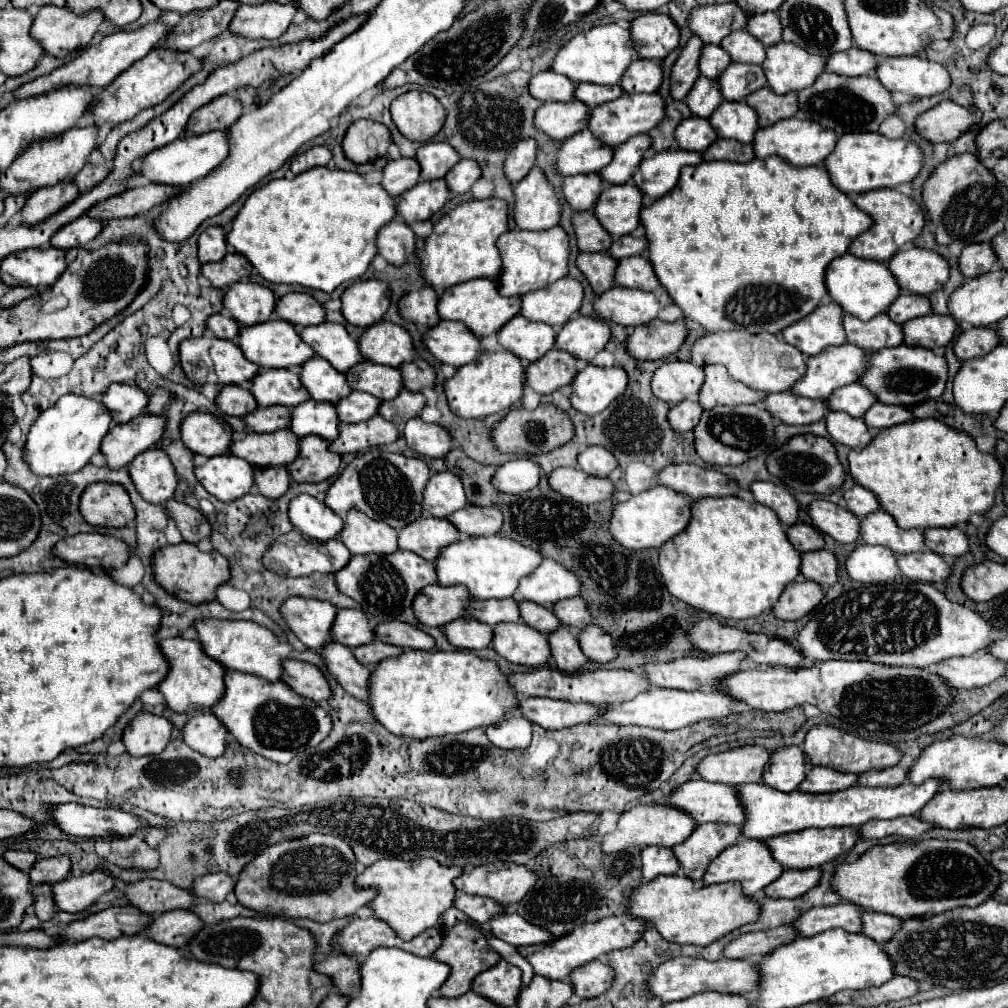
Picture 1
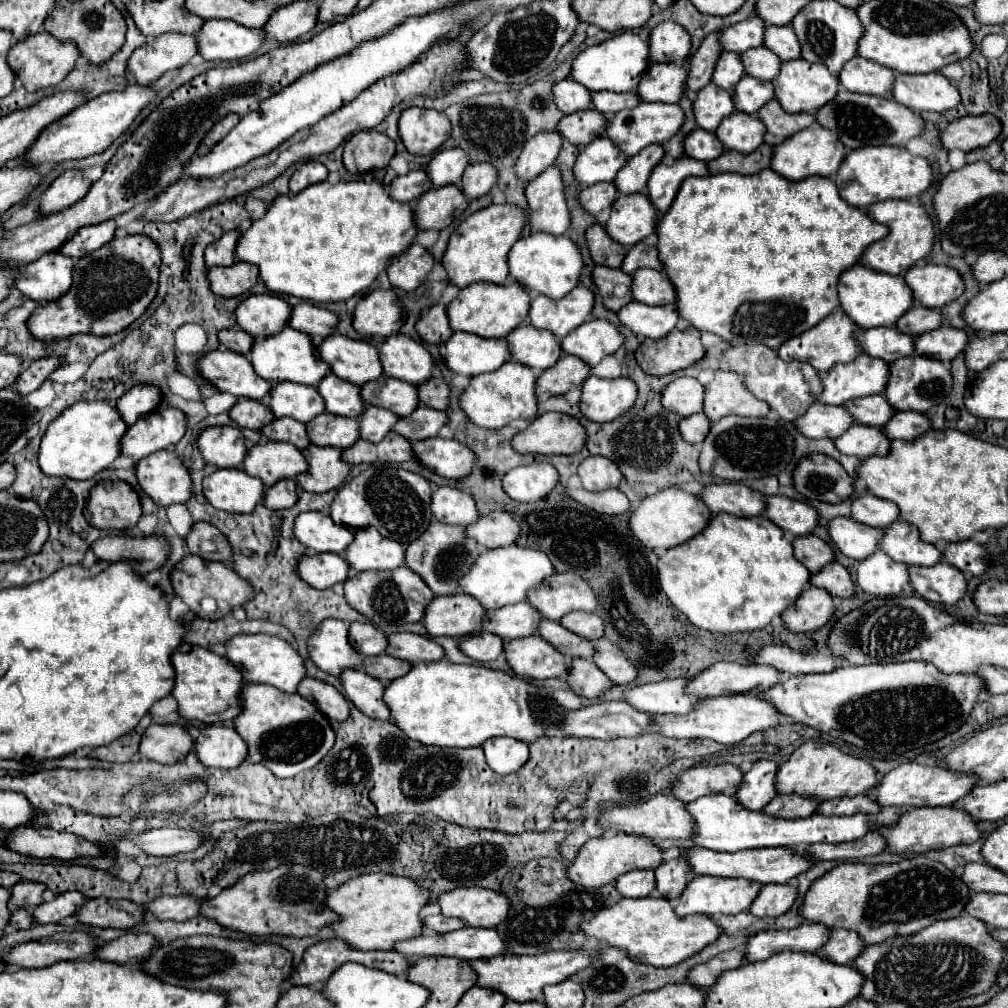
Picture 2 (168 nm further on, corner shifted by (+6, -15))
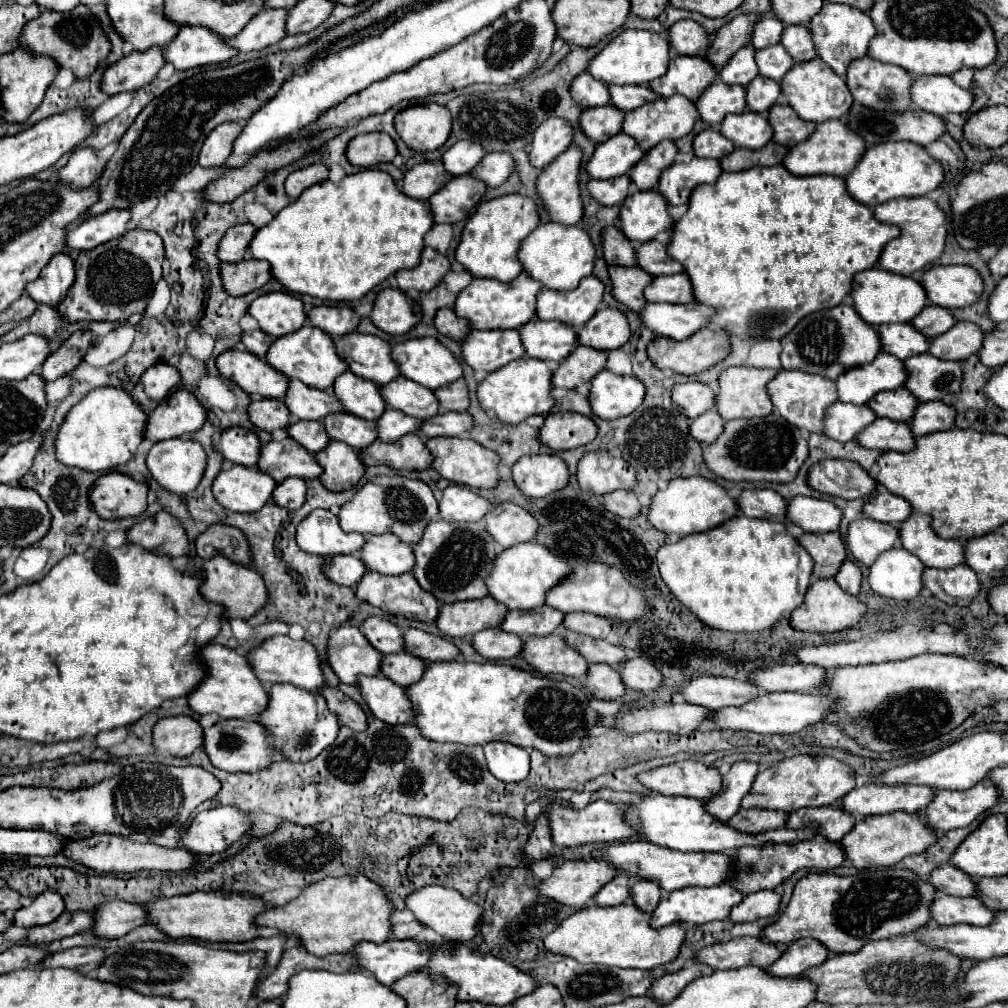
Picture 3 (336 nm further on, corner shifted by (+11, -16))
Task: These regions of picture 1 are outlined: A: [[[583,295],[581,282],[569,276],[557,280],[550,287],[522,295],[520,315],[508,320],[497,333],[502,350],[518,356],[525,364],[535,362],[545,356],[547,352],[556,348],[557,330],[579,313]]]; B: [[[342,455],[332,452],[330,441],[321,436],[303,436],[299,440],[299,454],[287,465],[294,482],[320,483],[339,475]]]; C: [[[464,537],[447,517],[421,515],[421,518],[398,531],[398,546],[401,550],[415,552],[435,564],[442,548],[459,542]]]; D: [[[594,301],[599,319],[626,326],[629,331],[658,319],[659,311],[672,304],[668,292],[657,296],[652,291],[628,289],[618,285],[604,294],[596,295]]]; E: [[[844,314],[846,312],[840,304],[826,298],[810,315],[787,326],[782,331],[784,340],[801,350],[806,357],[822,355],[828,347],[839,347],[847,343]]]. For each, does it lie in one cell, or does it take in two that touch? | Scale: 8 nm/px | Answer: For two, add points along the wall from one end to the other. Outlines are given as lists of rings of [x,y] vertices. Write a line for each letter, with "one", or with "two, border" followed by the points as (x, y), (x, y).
A: two, border (520, 315), (533, 321), (548, 323), (556, 330)
B: one
C: one
D: one
E: one

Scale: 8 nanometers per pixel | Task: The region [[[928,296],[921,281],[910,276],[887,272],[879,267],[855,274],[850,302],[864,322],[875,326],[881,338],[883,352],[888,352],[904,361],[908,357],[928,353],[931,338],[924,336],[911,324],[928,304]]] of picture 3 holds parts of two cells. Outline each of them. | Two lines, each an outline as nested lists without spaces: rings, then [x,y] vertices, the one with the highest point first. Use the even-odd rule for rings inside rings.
[[[874,267],[855,274],[849,300],[862,320],[877,328],[883,324],[911,323],[912,319],[926,307],[927,299],[928,296],[921,281]]]
[[[911,323],[883,324],[876,328],[881,338],[883,352],[888,352],[904,361],[908,357],[928,353],[931,338],[924,336]]]

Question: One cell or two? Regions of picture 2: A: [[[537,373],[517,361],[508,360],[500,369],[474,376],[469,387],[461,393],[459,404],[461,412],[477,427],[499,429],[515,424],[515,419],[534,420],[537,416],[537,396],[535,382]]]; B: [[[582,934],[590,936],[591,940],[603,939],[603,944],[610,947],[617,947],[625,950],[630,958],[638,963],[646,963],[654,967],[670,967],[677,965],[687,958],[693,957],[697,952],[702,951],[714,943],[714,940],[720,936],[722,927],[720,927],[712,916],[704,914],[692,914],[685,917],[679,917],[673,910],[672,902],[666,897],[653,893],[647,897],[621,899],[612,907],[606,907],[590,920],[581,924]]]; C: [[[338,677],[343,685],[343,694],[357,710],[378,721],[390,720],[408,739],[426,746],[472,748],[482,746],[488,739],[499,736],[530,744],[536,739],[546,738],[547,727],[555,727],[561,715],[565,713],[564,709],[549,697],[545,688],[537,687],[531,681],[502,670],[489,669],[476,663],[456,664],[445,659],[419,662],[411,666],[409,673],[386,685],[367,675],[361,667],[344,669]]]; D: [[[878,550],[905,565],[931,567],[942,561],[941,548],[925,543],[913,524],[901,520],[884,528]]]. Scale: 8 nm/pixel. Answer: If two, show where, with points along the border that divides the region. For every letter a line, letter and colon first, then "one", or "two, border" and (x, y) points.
A: one
B: one
C: two, border (385, 685), (382, 699), (388, 708), (390, 719)
D: one

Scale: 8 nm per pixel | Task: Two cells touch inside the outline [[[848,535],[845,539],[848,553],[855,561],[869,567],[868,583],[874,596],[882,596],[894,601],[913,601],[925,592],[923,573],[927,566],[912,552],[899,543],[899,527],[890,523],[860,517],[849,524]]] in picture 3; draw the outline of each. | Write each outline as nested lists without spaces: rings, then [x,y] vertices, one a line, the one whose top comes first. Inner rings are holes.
[[[860,517],[849,525],[848,535],[844,538],[848,553],[868,567],[880,554],[900,544],[899,527],[890,523]]]
[[[902,545],[880,554],[869,566],[868,583],[874,596],[894,601],[913,601],[925,592],[923,573],[927,566]]]

